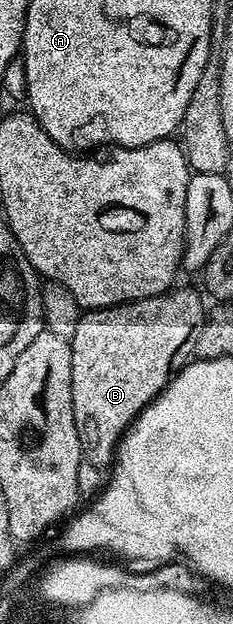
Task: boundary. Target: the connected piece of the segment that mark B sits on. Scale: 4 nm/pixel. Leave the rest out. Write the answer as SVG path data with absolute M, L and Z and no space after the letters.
M172 287L159 296L131 300L128 304L87 310L79 317L77 334L73 334L71 339L73 418L85 459L102 470L112 463L119 441L124 432L135 423L140 412L171 383L183 369L183 365L192 359L205 319L204 297L199 297L191 288L179 287Z

